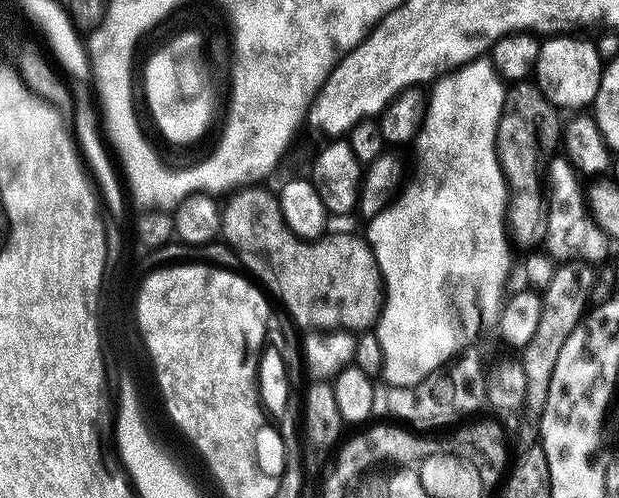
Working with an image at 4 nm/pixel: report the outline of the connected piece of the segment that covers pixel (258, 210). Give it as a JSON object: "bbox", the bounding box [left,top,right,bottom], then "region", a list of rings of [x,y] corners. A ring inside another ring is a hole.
{"bbox":[221,184,383,332],"region":[[[252,184],[226,195],[221,206],[221,238],[229,245],[247,252],[259,249],[267,257],[267,266],[271,269],[271,278],[275,281],[275,290],[287,309],[287,314],[304,331],[313,330],[349,330],[363,332],[374,327],[381,309],[381,291],[383,279],[375,264],[371,247],[362,237],[355,234],[328,233],[321,238],[298,238],[287,227],[281,216],[279,199],[274,193],[262,190],[262,185]]]}

